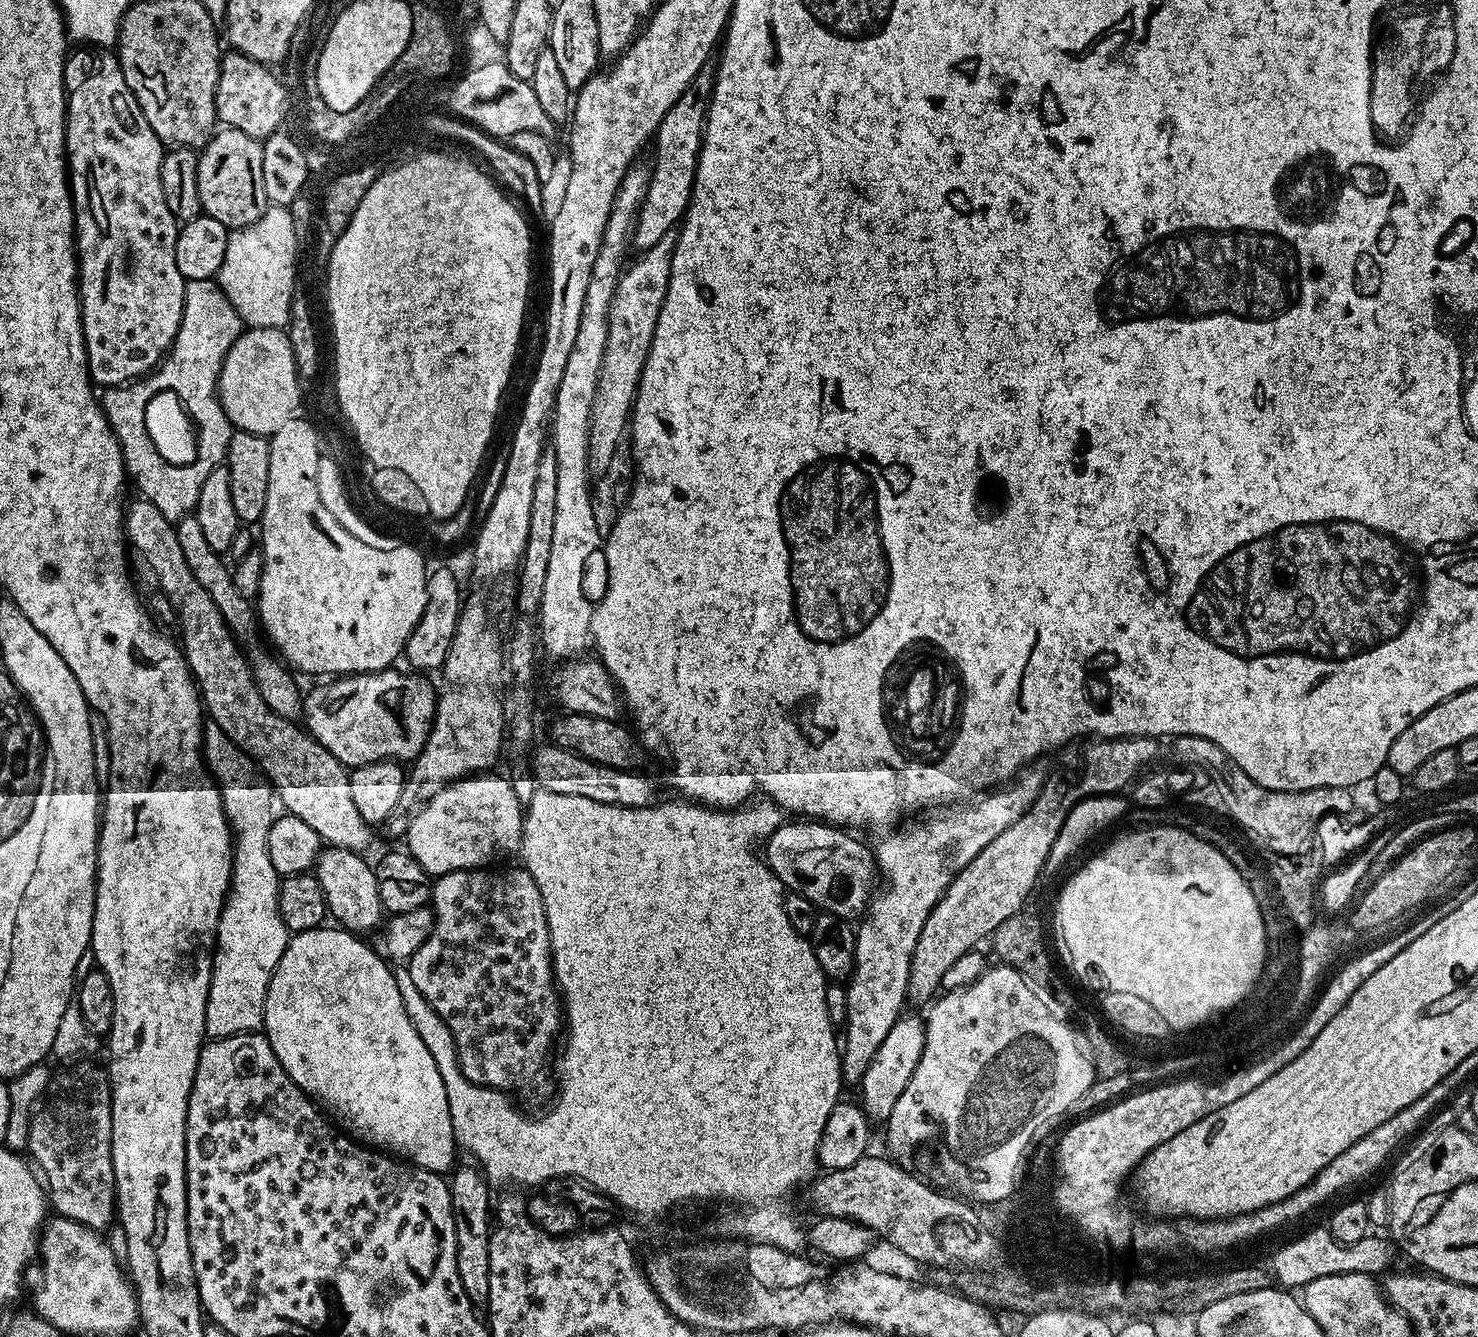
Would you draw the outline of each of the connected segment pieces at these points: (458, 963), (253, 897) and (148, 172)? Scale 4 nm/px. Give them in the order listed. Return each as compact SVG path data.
M523 866L508 868L505 872L488 871L492 870L467 868L435 877L430 897L430 907L434 917L432 933L406 961L406 970L410 974L410 978L414 978L414 986L418 986L422 998L426 998L426 1002L430 1002L430 1006L438 1014L438 1018L442 1018L442 1022L446 1022L456 1047L456 1061L460 1064L462 1074L466 1074L466 1078L470 1082L481 1084L483 1088L513 1090L512 1088L520 1088L525 1084L529 1088L529 1098L536 1100L539 1098L540 1092L544 1092L548 1088L548 1076L544 1071L547 1068L549 1071L550 1061L557 1051L558 1041L566 1028L564 1005L560 990L556 987L556 976L552 972L552 947L550 946L550 930L546 922L546 906L542 906L542 894L538 894L538 886L534 882L534 878L530 878L530 874Z
M211 718L205 719L202 724L202 759L220 790L224 816L234 833L232 879L216 927L210 994L203 1024L209 1037L219 1038L263 1029L264 1003L270 978L286 950L290 933L278 910L282 878L274 870L274 862L270 862L270 850L266 846L274 819L272 785L260 767Z
M80 46L69 51L64 62L64 90L66 93L66 131L64 134L64 151L68 161L68 182L72 190L72 212L76 216L74 235L76 238L76 262L78 265L78 291L80 294L80 317L84 331L84 345L88 359L88 373L92 375L93 385L101 389L114 388L127 384L141 376L148 375L161 360L164 359L182 322L184 309L185 279L178 270L178 262L174 262L174 246L178 221L170 214L170 206L166 206L166 194L162 194L162 178L160 167L166 151L165 145L150 130L150 122L142 114L130 86L126 86L126 78L122 74L120 57L115 51L99 46Z

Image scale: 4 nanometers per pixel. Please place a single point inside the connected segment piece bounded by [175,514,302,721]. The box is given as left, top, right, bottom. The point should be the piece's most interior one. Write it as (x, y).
(278, 688)

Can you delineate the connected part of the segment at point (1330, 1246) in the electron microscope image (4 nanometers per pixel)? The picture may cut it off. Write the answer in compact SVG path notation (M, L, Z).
M1327 1227L1312 1228L1297 1240L1284 1244L1272 1256L1271 1275L1284 1290L1300 1290L1314 1278L1326 1278L1330 1274L1366 1274L1373 1278L1387 1273L1393 1267L1391 1239L1369 1234L1353 1244L1339 1244Z

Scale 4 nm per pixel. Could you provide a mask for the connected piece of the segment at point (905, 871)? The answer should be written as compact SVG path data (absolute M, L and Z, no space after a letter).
M1036 766L1029 767L1015 780L971 802L961 803L959 806L944 806L919 818L909 819L903 826L881 835L884 837L874 844L876 867L882 887L873 895L859 921L860 928L858 924L855 929L854 970L846 981L848 997L844 1000L845 1024L844 1032L842 1028L840 1053L840 1074L845 1085L859 1085L860 1079L866 1074L866 1066L870 1066L870 1062L874 1062L874 1054L878 1054L878 1046L882 1046L886 1034L890 1034L890 1026L894 1026L894 1022L898 1022L898 1018L905 1011L910 958L914 954L914 946L918 946L918 934L922 934L922 926L930 910L934 910L934 906L940 901L940 896L950 886L952 879L974 859L978 850L982 850L982 846L990 846L990 842L994 842L994 838L998 838L998 834L1002 834L1006 826L1014 826L1014 822L1018 822L1018 818L1022 818L1026 809L1036 801L1040 787L1046 779L1045 773L1040 773L1038 769Z

